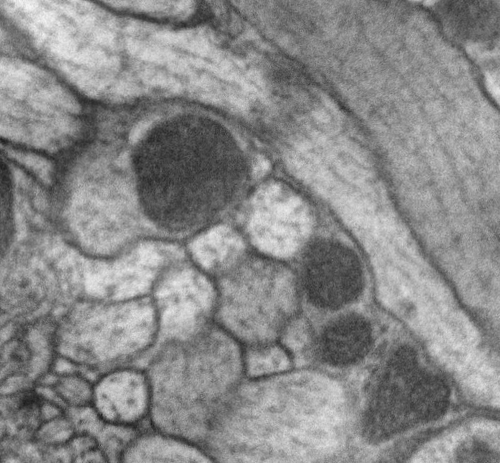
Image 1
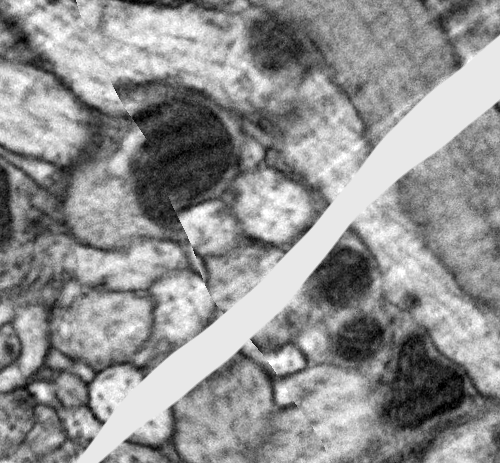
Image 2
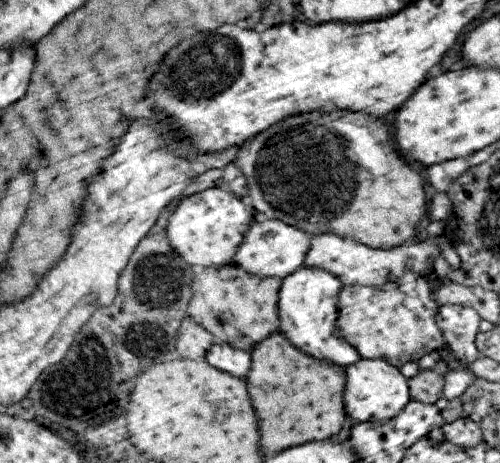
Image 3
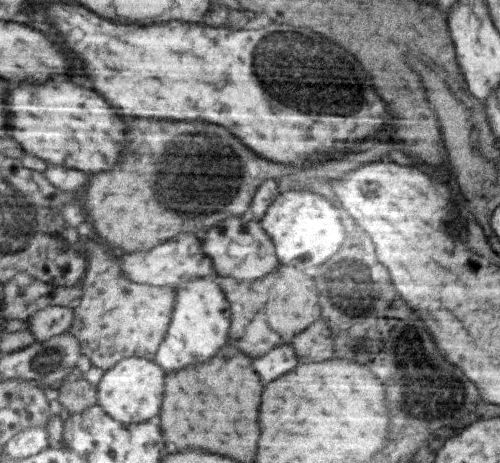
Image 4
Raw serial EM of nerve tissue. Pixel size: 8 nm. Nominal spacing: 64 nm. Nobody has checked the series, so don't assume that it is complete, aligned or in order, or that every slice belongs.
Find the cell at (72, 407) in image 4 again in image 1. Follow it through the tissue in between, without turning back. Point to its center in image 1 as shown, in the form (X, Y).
(76, 391)

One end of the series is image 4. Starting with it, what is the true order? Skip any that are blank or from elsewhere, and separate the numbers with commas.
4, 3, 2, 1

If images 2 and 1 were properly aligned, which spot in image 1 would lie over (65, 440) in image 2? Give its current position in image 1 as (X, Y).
(70, 438)

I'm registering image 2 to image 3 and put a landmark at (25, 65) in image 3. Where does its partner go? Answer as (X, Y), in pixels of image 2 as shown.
(452, 36)

